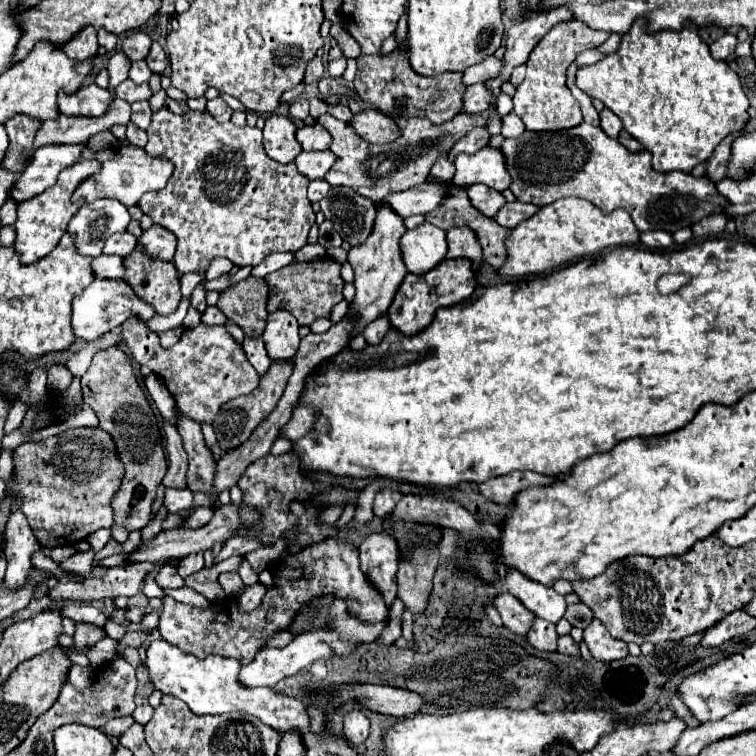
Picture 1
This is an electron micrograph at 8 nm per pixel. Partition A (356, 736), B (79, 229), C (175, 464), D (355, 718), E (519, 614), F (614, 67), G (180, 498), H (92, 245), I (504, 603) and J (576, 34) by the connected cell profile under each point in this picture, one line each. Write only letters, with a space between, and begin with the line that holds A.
A D
B H
C
E I
F
G
J

